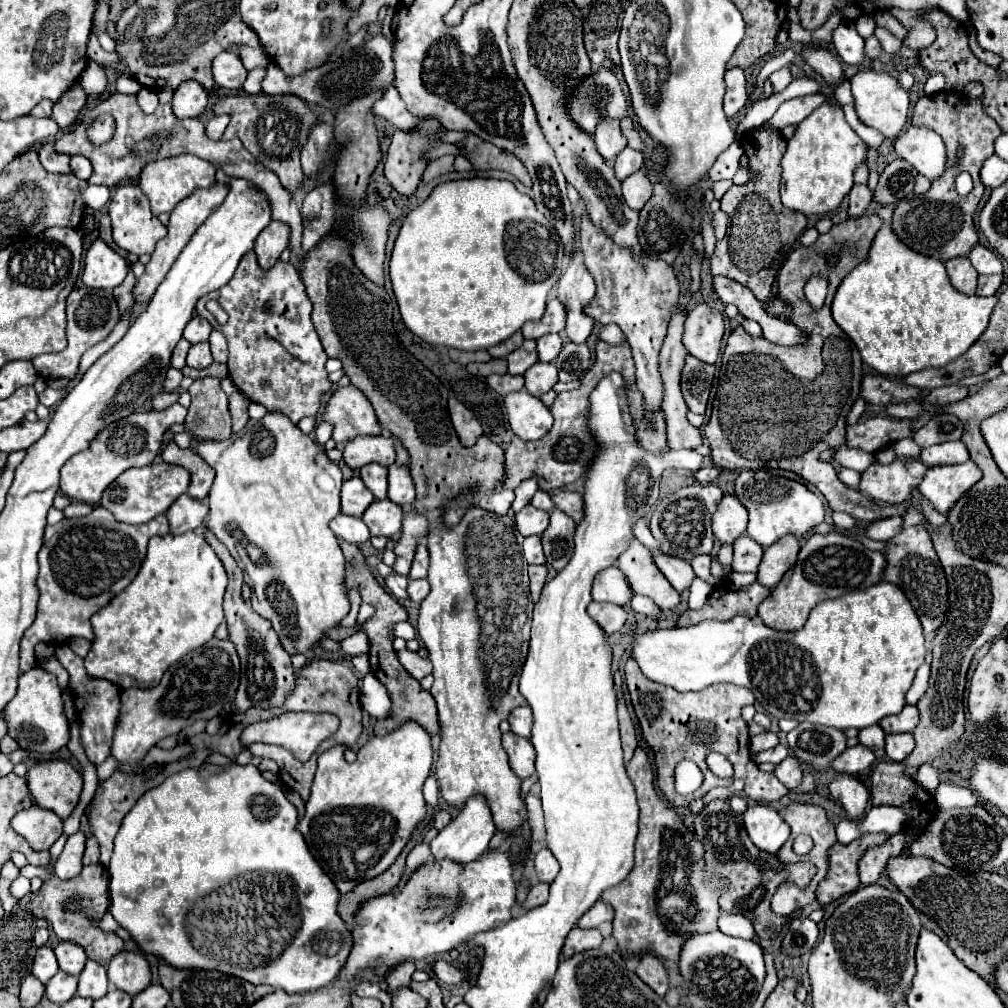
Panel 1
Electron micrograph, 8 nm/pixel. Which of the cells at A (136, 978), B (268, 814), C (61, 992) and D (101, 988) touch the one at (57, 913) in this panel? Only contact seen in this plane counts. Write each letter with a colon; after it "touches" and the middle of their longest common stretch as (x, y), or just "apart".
A: touches (112, 957)
B: touches (108, 888)
C: apart
D: touches (96, 961)

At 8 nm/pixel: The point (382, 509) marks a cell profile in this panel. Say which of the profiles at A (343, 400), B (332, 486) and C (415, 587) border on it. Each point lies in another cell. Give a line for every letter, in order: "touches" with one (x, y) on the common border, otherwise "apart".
A: apart
B: apart
C: apart

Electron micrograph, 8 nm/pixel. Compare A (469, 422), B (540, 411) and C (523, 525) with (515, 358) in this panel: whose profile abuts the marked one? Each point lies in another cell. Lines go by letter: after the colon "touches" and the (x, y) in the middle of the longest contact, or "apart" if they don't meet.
A: apart
B: apart
C: apart

